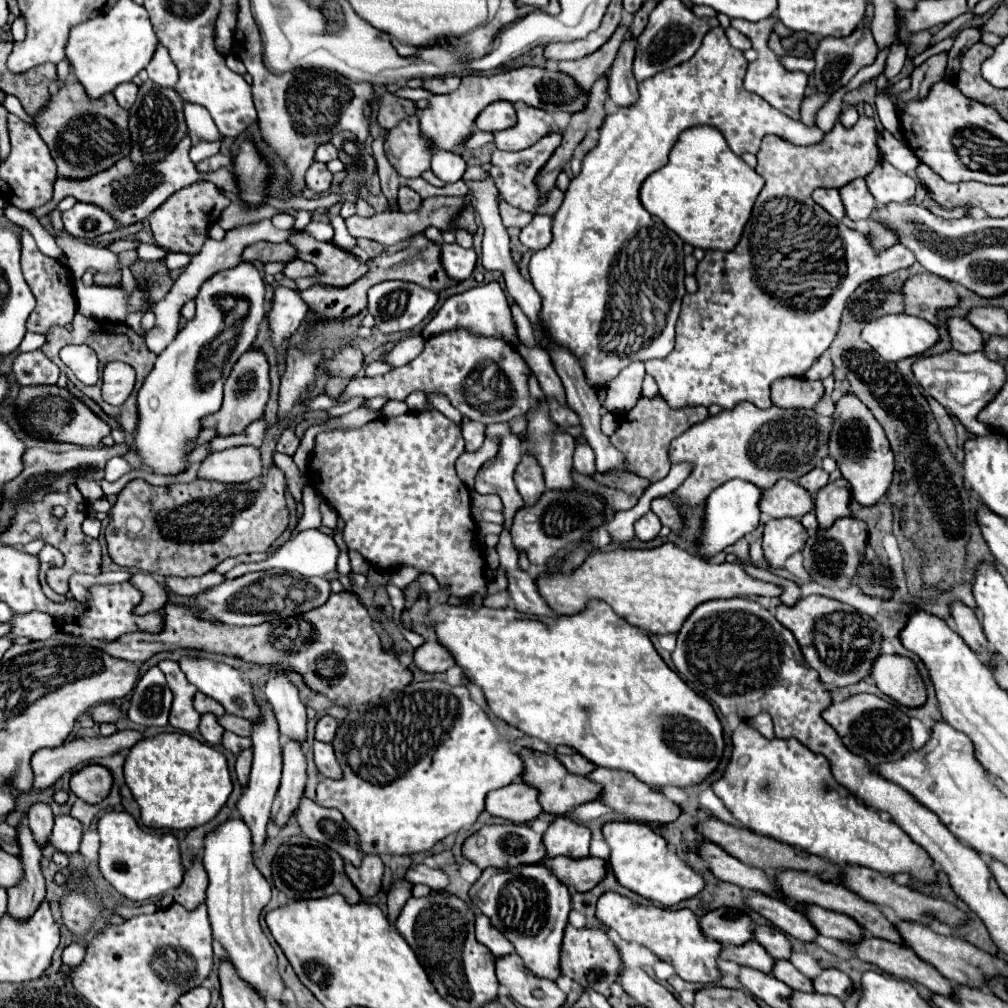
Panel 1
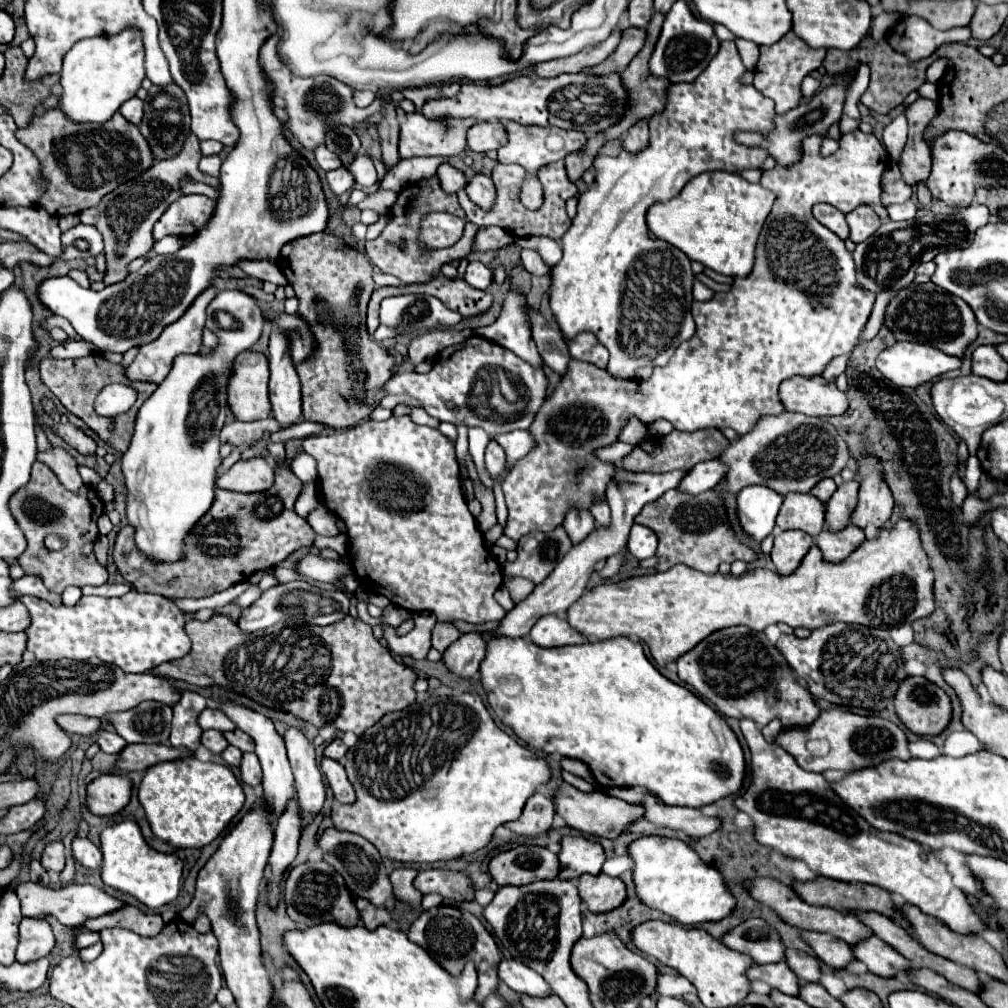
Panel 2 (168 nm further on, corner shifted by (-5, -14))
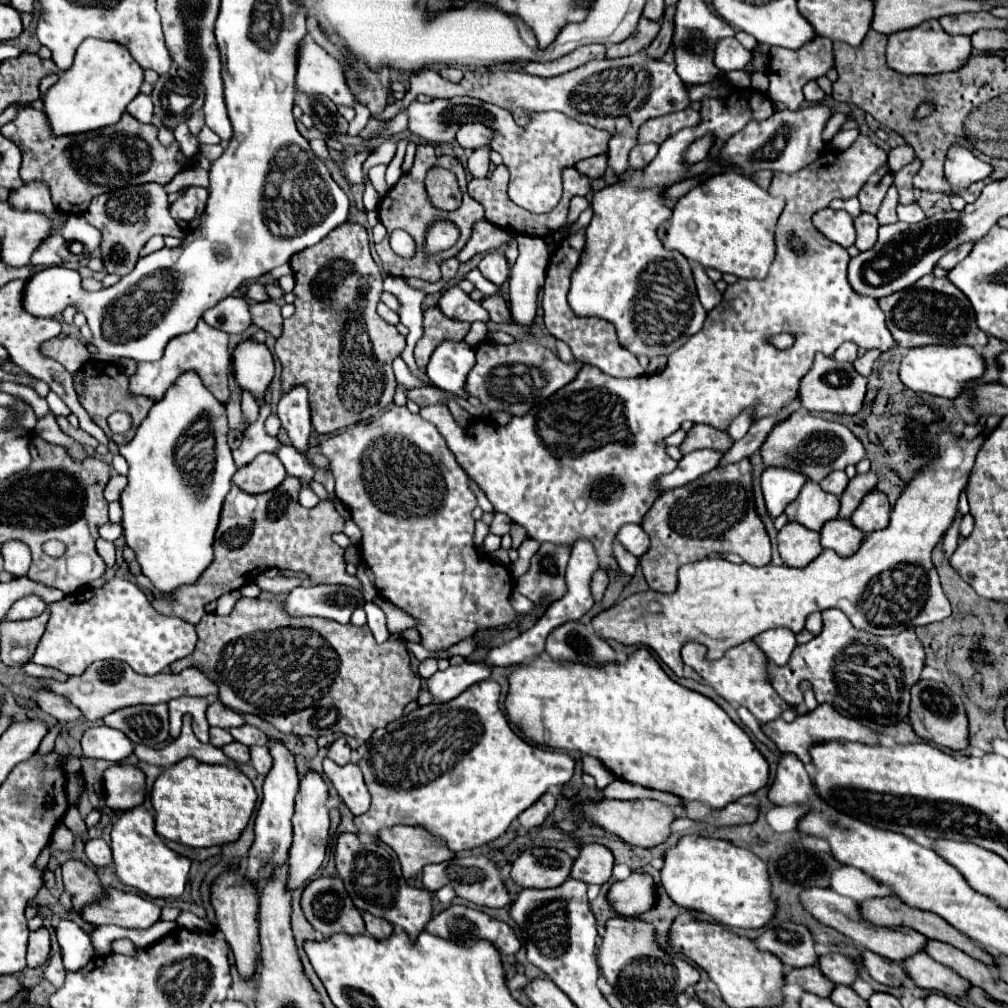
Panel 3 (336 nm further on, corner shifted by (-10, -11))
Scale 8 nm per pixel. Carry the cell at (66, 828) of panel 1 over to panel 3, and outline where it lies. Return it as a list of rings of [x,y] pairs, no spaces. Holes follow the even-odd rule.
[[[90,839],[86,841],[86,857],[96,865],[110,865],[112,863],[112,851],[110,845],[104,839]]]

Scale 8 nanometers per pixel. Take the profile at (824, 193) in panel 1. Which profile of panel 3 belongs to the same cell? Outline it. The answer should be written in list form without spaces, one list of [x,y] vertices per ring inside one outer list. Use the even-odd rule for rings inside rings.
[[[820,209],[814,213],[814,225],[818,231],[822,231],[830,241],[840,243],[842,247],[850,247],[856,239],[856,231],[852,225],[852,217],[846,211],[836,209]]]

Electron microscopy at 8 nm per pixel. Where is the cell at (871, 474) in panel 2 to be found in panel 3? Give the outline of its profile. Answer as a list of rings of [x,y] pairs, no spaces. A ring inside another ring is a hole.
[[[878,489],[870,491],[870,495],[866,495],[862,499],[862,503],[858,505],[858,509],[852,513],[850,521],[856,527],[860,527],[864,533],[884,529],[888,525],[888,521],[890,521],[888,497]]]

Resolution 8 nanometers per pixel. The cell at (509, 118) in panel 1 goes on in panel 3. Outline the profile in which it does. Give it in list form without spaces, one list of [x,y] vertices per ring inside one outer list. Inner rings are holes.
[[[466,123],[458,129],[456,141],[464,147],[464,149],[480,149],[490,145],[494,137],[494,131],[482,123]]]

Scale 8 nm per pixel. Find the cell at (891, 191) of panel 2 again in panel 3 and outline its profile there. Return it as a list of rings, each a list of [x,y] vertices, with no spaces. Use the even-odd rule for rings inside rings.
[[[892,185],[892,187],[888,189],[888,193],[886,193],[886,197],[884,197],[878,213],[876,213],[880,225],[896,223],[896,221],[898,221],[898,217],[896,217],[896,207],[898,207],[898,191],[896,191],[896,187]]]

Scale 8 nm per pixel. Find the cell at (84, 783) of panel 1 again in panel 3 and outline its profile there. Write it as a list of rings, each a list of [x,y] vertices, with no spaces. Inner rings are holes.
[[[112,765],[104,771],[106,807],[112,811],[134,809],[144,801],[146,777],[138,767]]]

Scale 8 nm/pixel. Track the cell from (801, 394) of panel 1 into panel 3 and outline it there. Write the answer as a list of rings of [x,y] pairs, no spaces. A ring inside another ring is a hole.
[[[818,353],[810,371],[800,381],[800,389],[798,389],[796,399],[808,411],[828,411],[828,413],[838,413],[838,415],[854,415],[860,411],[864,395],[866,395],[866,377],[858,375],[854,371],[852,363],[834,363],[832,357]]]

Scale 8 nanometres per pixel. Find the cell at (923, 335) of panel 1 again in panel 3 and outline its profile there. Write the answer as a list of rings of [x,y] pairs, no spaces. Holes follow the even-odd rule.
[[[928,345],[928,347],[912,347],[902,357],[898,375],[900,381],[918,393],[928,393],[936,397],[954,399],[966,381],[976,379],[984,373],[984,361],[976,353],[974,347],[944,347],[944,345]]]

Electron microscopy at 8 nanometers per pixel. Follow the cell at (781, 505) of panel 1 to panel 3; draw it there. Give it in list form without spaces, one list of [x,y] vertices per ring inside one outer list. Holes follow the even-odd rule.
[[[806,481],[800,495],[786,507],[788,521],[796,521],[806,529],[820,531],[826,521],[836,519],[840,509],[840,499],[822,491],[818,483]]]

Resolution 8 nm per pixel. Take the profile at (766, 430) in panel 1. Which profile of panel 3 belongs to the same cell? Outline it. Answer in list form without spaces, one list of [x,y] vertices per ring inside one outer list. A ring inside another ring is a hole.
[[[806,409],[794,411],[788,419],[774,425],[770,435],[760,447],[764,467],[782,467],[790,471],[798,471],[808,477],[808,481],[818,483],[828,473],[836,469],[846,469],[848,465],[856,465],[864,459],[864,445],[858,437],[838,421],[826,421],[822,417],[810,415]]]

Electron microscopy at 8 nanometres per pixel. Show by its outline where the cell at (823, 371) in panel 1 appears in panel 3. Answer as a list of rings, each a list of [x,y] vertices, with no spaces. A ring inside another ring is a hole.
[[[846,341],[846,343],[842,343],[842,345],[836,349],[836,353],[834,353],[832,357],[834,357],[834,361],[838,361],[838,363],[852,363],[852,361],[858,357],[856,351],[858,351],[858,347],[856,347],[854,343]]]

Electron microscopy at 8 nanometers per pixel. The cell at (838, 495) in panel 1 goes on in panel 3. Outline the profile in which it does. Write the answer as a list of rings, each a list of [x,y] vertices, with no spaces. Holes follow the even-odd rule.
[[[862,473],[862,475],[856,475],[854,479],[850,479],[846,491],[840,497],[840,513],[838,513],[838,517],[842,517],[842,519],[850,517],[854,513],[854,509],[860,505],[862,497],[876,487],[876,481],[878,479],[876,479],[874,473]]]

